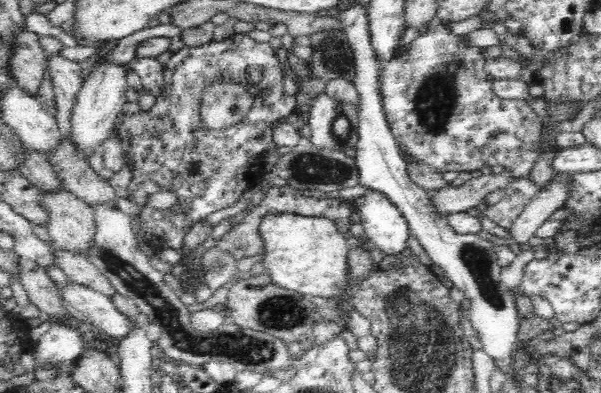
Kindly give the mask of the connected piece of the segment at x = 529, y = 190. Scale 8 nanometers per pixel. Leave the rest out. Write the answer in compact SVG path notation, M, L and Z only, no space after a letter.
M529 175L521 180L511 179L505 187L502 200L487 207L486 217L509 232L517 217L525 209L526 203L531 201L531 197L537 195L537 191L539 188L529 182Z

